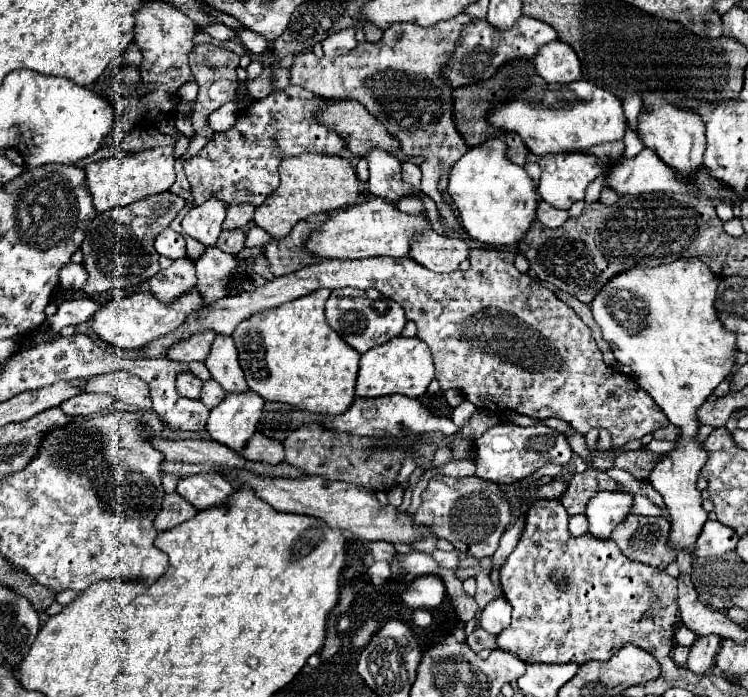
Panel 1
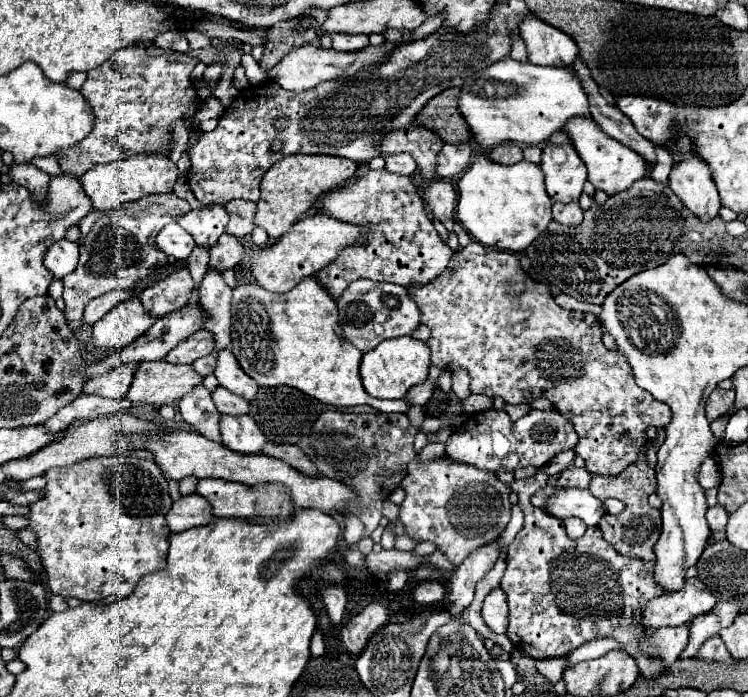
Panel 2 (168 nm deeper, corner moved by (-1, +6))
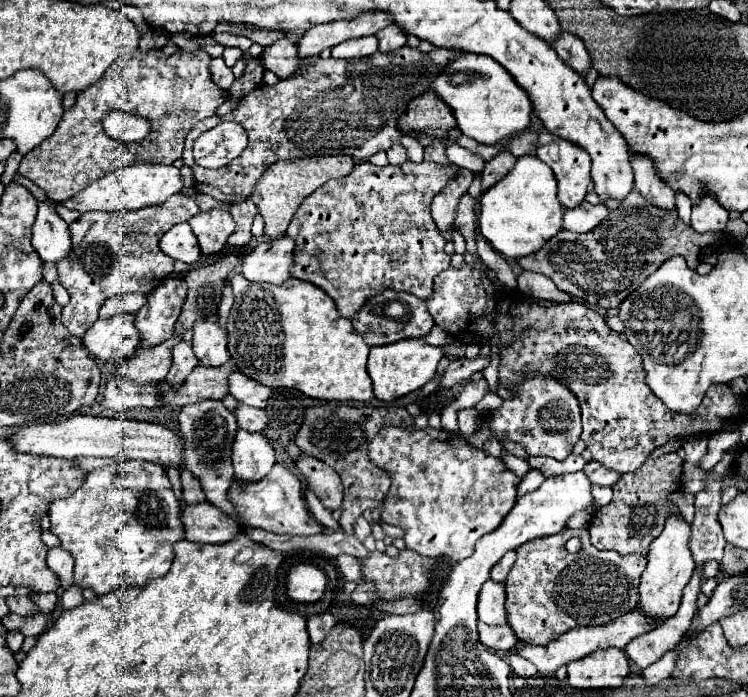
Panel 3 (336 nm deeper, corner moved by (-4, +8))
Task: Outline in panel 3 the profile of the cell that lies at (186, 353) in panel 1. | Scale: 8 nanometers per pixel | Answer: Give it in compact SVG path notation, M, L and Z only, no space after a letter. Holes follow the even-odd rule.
M180 341L178 347L172 349L172 367L168 371L168 379L170 383L178 385L182 383L182 379L198 365L198 359L192 351L192 343L190 341Z

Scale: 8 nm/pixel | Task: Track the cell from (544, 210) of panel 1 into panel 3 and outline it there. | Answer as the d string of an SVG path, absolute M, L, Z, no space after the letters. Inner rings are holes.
M584 201L578 207L564 211L564 229L574 233L592 231L594 225L598 225L606 215L608 215L608 209L602 203L590 205L588 201Z

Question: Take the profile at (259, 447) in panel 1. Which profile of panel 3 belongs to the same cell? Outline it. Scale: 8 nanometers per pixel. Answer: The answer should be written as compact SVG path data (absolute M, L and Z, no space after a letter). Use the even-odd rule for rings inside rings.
M300 453L300 457L294 463L296 463L296 473L304 477L308 489L322 501L324 507L334 511L342 505L344 489L338 479L338 473L332 467L326 467L318 459L304 453Z

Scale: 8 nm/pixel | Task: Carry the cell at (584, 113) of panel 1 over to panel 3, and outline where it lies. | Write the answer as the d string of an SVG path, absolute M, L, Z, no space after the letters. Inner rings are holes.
M466 53L462 59L456 59L456 63L450 63L450 67L438 75L432 89L452 107L460 131L482 145L496 145L530 127L530 113L534 111L530 95L488 55Z

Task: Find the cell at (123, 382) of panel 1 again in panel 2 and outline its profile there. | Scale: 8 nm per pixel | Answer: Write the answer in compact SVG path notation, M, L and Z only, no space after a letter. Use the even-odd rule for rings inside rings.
M149 361L139 365L127 399L149 405L171 405L201 383L203 375L195 373L191 365Z

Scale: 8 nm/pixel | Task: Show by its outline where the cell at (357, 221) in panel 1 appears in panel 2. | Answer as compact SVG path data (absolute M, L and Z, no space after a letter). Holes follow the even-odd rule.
M323 213L307 215L305 219L295 223L275 243L271 243L263 249L255 249L247 261L247 267L261 287L265 287L273 293L287 293L301 279L309 277L311 273L315 273L315 271L323 269L327 263L331 263L339 255L339 251L345 249L347 245L353 245L359 235L361 235L361 229L357 225L343 223L343 221L323 215Z

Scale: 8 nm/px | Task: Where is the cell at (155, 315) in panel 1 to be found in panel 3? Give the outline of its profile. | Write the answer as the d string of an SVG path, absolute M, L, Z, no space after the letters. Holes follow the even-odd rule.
M124 313L108 319L98 319L82 341L86 349L102 361L124 361L140 345L136 315Z

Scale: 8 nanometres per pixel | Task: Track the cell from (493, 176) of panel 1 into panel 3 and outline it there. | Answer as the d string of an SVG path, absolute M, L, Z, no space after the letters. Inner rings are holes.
M520 157L508 175L478 197L478 229L482 237L504 257L530 255L562 229L562 205L556 197L552 169L538 157Z

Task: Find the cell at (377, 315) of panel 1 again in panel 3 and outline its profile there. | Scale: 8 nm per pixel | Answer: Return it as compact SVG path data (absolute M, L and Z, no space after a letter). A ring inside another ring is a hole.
M386 289L380 295L370 297L352 319L354 331L358 335L362 335L362 339L368 343L368 347L388 345L388 343L396 343L402 339L410 339L410 337L422 337L432 329L432 325L434 325L432 315L428 313L426 303L422 299L418 299L412 293L392 291L392 289Z

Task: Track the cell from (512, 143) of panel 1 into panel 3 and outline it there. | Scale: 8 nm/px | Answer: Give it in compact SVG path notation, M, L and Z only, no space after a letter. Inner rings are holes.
M502 149L496 157L492 157L482 171L482 191L498 183L498 179L502 179L514 167L514 163L516 163L516 157L508 149Z

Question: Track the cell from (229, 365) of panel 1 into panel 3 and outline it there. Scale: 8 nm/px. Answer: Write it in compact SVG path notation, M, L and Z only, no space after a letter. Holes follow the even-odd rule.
M234 369L228 377L228 387L230 387L230 393L240 401L240 403L246 403L246 405L252 405L252 407L266 407L266 401L270 397L270 389L260 385L258 381L254 379L248 379L242 371Z

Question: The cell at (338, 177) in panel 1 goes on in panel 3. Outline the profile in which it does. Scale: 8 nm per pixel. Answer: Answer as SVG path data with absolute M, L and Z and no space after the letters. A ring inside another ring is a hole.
M334 155L334 157L302 157L302 159L290 159L290 161L278 161L272 163L268 167L268 171L264 171L262 179L258 181L258 187L254 189L252 201L258 205L260 215L266 223L264 227L264 235L270 239L278 239L286 233L292 215L296 213L296 209L300 207L302 199L306 195L310 195L318 185L330 181L330 179L338 179L338 177L346 177L352 169L354 169L354 161L350 157L344 155Z

